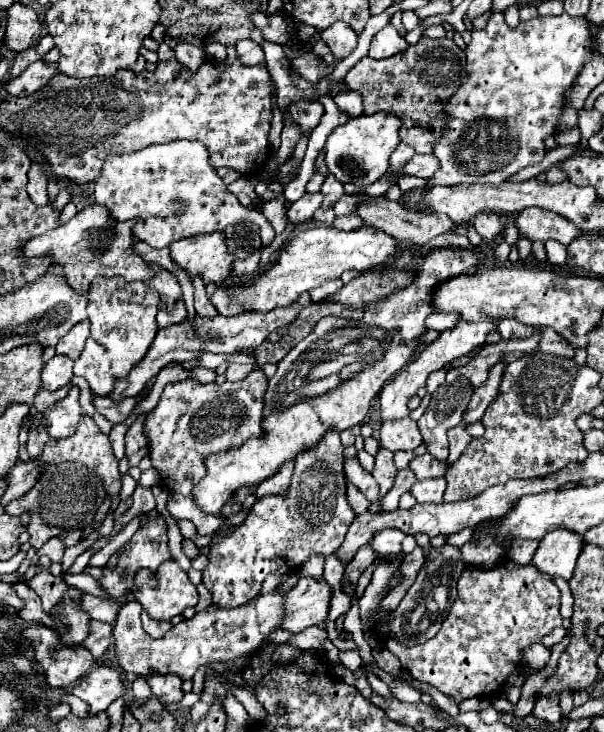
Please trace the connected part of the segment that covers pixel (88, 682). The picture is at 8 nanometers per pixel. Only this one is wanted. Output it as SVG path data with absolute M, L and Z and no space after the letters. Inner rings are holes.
M100 665L92 669L84 679L80 679L72 693L86 701L90 707L88 711L96 715L100 711L106 711L114 699L124 695L124 683L116 667Z

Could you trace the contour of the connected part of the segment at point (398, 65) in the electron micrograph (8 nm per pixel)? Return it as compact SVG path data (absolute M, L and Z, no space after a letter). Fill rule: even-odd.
M422 37L416 45L410 45L406 53L398 53L390 59L360 59L346 75L346 83L352 91L362 93L364 113L388 111L402 119L400 139L414 147L416 153L432 153L434 143L444 131L444 105L466 79L464 51L450 39Z

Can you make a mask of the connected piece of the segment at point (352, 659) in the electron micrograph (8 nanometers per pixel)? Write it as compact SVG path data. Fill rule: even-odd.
M358 648L340 652L339 658L341 663L351 671L355 671L361 667L362 659L360 657Z

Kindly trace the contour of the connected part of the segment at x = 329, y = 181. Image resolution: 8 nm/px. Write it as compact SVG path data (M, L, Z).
M328 175L326 181L324 181L324 185L322 185L322 189L320 189L320 193L324 195L324 203L322 203L322 207L328 209L328 207L332 207L332 205L344 195L344 185L338 183L334 175Z

